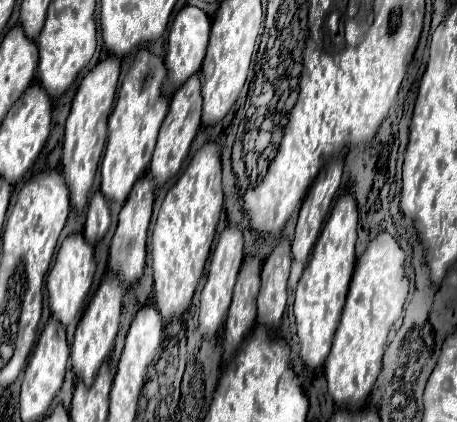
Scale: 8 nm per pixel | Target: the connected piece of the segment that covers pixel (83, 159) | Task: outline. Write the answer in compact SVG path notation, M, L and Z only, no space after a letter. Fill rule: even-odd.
M115 56L101 60L79 84L79 90L71 104L71 114L65 126L65 146L63 146L63 178L71 190L71 206L81 214L89 202L89 190L95 180L95 172L107 140L107 120L113 110L113 100L117 92L121 62Z

